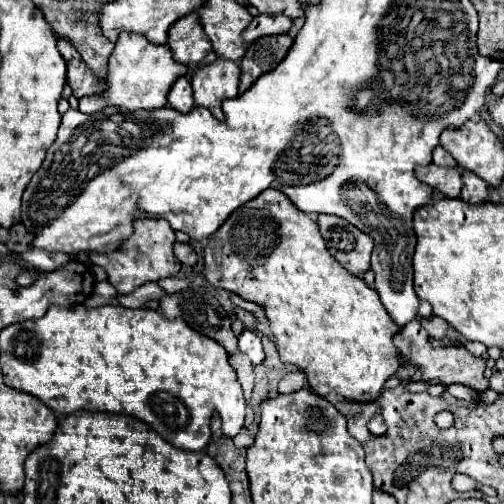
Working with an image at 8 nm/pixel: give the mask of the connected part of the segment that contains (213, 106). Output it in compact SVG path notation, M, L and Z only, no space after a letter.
M218 58L210 66L202 66L192 74L194 100L198 106L208 108L218 120L224 120L222 102L238 96L240 66L232 60Z

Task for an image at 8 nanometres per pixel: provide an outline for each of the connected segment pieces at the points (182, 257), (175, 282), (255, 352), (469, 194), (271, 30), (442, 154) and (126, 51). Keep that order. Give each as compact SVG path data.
M176 242L176 244L174 244L174 254L176 254L176 258L178 258L182 264L186 264L186 266L194 266L194 264L198 262L198 256L196 256L196 252L192 250L190 244L180 244L180 242Z
M168 277L158 281L158 285L165 290L168 294L182 291L189 286L189 283L185 279L176 277Z
M244 330L238 338L238 350L250 358L252 364L260 364L264 360L264 350L260 338L252 330Z
M462 172L462 180L464 180L464 188L460 194L460 200L470 202L470 204L482 204L488 198L488 186L484 180L480 180L478 176L474 176L472 172Z
M260 14L252 20L252 24L242 32L246 42L252 42L262 36L274 36L274 34L288 34L292 28L292 20L286 16L276 14Z
M438 146L436 150L434 150L434 160L432 160L434 164L438 164L438 166L448 166L448 168L454 168L456 166L456 160L442 148L442 146Z
M124 32L120 34L116 48L110 56L108 62L108 80L106 80L106 92L100 96L84 96L80 98L80 112L92 114L98 112L106 106L118 106L120 110L126 112L136 112L136 110L156 110L164 108L168 104L166 96L170 92L170 86L188 72L188 66L176 62L172 58L172 52L168 44L152 44L144 40L140 34Z

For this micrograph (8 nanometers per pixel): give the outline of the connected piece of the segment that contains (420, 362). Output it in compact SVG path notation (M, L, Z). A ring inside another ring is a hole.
M412 320L410 324L406 324L402 328L402 332L396 338L393 338L393 342L400 346L402 358L412 362L422 372L422 381L424 383L412 383L411 387L406 387L411 392L426 391L431 384L442 384L442 386L462 384L462 386L468 386L468 388L472 388L476 392L488 390L488 378L484 376L484 368L486 368L484 358L470 354L462 344L450 344L450 346L442 346L442 348L432 348L428 334L418 324L418 320Z

